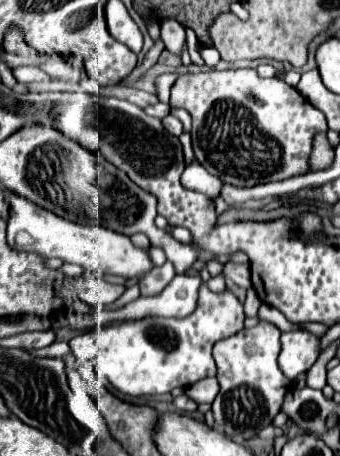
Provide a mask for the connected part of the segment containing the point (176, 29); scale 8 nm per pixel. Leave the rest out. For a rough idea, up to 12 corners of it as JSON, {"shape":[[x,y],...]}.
{"shape":[[173,18],[161,20],[161,40],[173,54],[181,54],[185,30]]}

